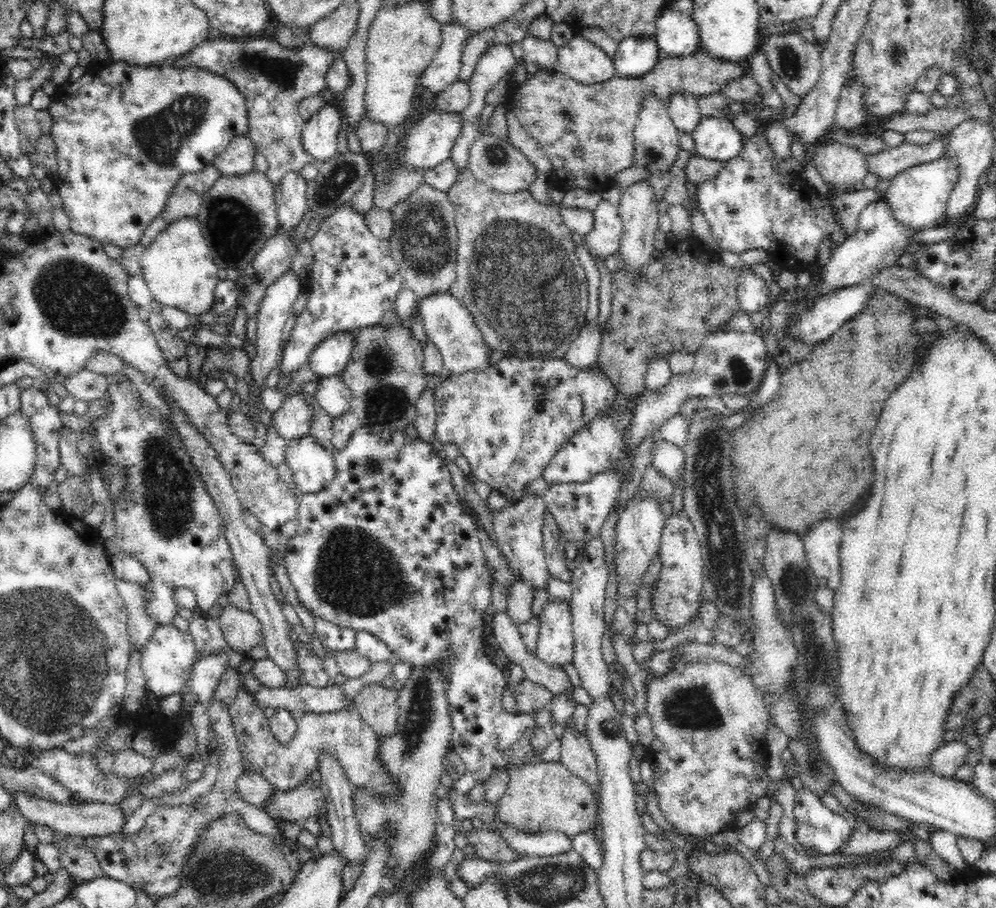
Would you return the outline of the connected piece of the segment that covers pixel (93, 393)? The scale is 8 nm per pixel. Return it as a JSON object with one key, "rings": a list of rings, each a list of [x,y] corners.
{"rings":[[[87,368],[69,376],[64,382],[64,387],[66,387],[69,395],[88,404],[95,399],[106,398],[108,386],[110,384],[105,375],[96,374]]]}

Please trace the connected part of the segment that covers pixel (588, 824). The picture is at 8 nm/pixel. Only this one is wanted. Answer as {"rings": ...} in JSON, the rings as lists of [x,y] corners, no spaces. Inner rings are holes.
{"rings":[[[559,761],[520,765],[510,770],[509,776],[508,788],[497,801],[495,820],[499,824],[511,826],[521,835],[561,832],[572,838],[593,830],[598,820],[594,791]]]}

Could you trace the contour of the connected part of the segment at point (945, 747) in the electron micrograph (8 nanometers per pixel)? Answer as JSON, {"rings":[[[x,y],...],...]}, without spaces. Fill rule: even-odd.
{"rings":[[[950,741],[940,745],[930,756],[930,771],[942,777],[954,777],[956,771],[964,764],[966,754],[971,749],[960,741]]]}

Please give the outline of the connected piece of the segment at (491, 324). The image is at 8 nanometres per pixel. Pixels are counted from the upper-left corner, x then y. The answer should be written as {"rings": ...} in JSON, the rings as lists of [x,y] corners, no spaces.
{"rings":[[[469,167],[459,170],[457,180],[446,192],[456,209],[458,244],[455,281],[448,293],[458,298],[474,317],[482,338],[490,350],[521,359],[548,359],[565,356],[566,350],[586,324],[588,282],[576,256],[572,231],[562,220],[558,203],[544,205],[529,190],[499,194],[477,180]]]}

